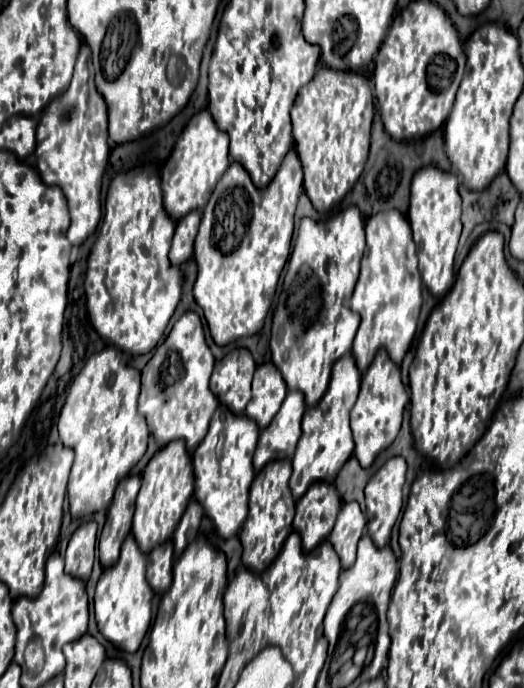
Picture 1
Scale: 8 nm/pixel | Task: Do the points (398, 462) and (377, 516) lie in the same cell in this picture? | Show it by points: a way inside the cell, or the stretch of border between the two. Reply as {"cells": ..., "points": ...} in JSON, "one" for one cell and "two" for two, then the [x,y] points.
{"cells":"one","points":[[396,482],[389,515]]}

